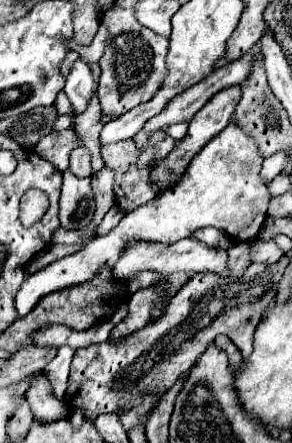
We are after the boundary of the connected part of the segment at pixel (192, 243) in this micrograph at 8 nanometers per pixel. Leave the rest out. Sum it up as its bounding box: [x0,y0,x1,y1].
[113,238,229,280]

